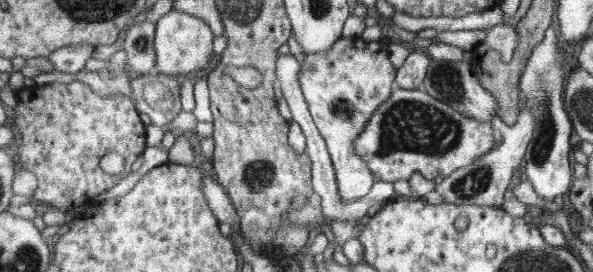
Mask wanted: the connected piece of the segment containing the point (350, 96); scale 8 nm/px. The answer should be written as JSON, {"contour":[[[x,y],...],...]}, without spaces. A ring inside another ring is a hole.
{"contour":[[[360,35],[342,37],[331,51],[305,54],[300,71],[302,93],[321,136],[327,142],[338,191],[345,204],[365,199],[377,181],[369,163],[357,155],[357,138],[364,133],[368,121],[381,104],[392,98],[391,86],[396,82],[398,69],[389,59],[387,46],[383,40],[367,42]]]}

